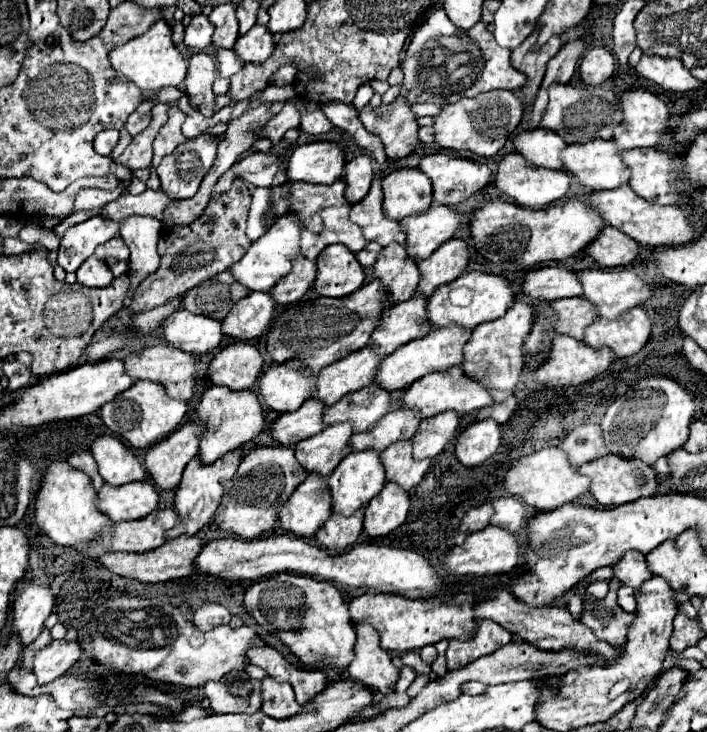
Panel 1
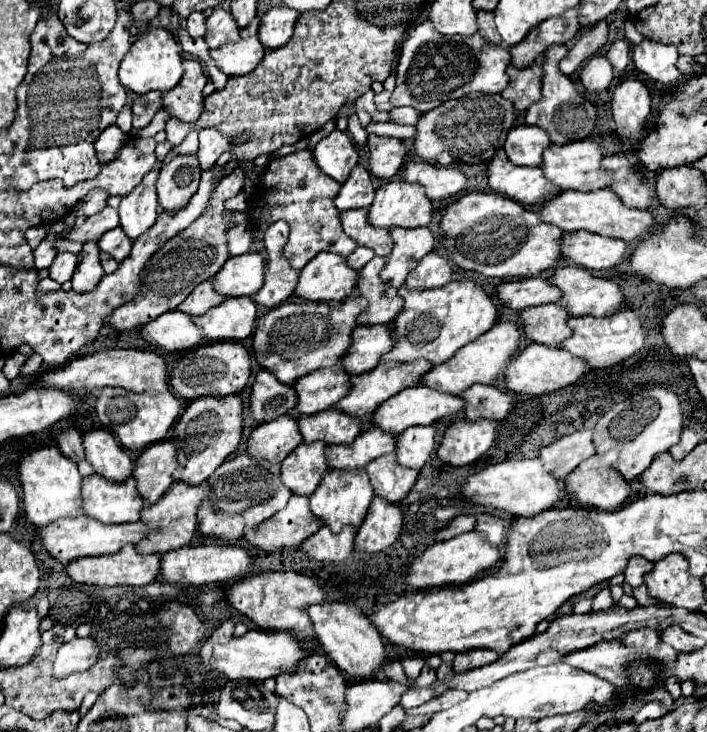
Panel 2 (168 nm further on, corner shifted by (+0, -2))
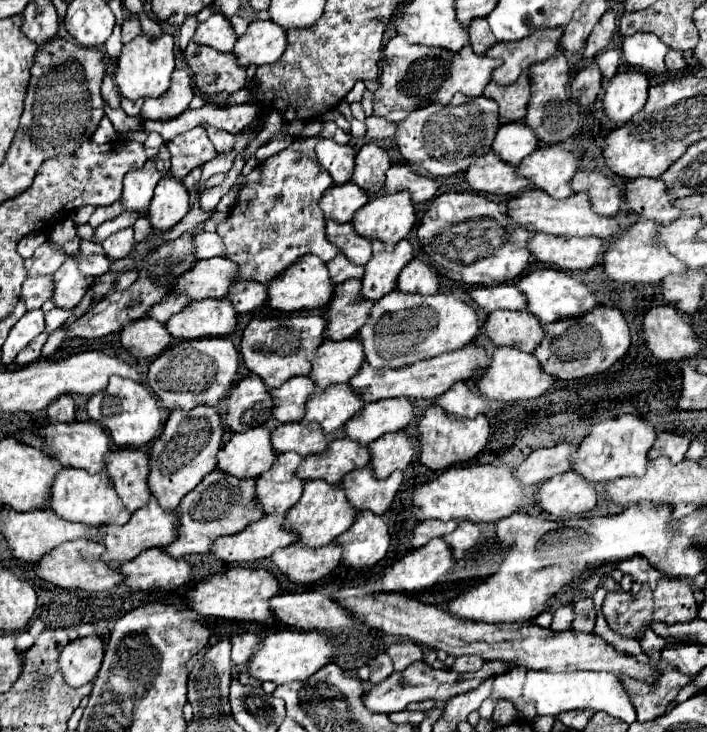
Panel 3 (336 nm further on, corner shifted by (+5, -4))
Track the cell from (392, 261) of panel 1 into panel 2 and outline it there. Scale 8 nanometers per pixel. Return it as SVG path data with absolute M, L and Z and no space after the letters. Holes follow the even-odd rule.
M374 256L366 268L360 270L358 292L368 298L368 308L366 314L362 314L362 324L392 322L402 310L402 296L398 294L398 288L380 278L384 266L386 256Z

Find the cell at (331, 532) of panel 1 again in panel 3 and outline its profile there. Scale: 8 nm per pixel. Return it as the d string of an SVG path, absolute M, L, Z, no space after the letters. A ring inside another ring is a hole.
M299 542L277 550L271 556L273 564L279 568L279 572L289 578L293 584L309 586L327 574L331 574L341 560L341 548L337 544L327 544L315 550L301 548Z

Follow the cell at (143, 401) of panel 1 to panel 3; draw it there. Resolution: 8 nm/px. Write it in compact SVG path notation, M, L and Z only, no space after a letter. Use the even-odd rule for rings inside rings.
M117 375L110 377L104 391L89 398L87 416L103 426L119 448L141 448L155 440L161 430L161 408L157 398L149 390L145 390L143 384Z

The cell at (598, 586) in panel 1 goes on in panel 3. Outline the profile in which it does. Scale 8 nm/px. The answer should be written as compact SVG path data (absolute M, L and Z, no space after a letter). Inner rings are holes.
M567 604L567 606L561 606L555 610L551 628L553 630L567 630L567 628L571 628L571 622L573 622L573 606Z

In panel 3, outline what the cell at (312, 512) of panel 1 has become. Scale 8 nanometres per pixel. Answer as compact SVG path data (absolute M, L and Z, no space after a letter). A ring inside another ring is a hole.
M263 516L233 536L221 536L211 546L211 554L225 564L269 558L275 550L297 540L295 532L285 532L281 528L283 518L285 516Z

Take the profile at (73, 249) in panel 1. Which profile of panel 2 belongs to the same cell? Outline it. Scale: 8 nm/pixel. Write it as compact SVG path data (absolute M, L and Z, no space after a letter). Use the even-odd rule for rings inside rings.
M60 252L52 266L50 266L50 278L54 278L56 282L64 284L66 280L72 278L74 270L76 270L76 264L78 264L78 254L72 254L72 252Z

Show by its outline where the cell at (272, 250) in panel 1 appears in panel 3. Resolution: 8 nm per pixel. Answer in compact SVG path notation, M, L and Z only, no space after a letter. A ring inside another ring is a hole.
M209 258L199 260L191 270L187 270L173 284L171 294L185 294L191 300L205 298L225 298L227 290L233 284L233 276L237 274L237 266L231 264L229 258Z

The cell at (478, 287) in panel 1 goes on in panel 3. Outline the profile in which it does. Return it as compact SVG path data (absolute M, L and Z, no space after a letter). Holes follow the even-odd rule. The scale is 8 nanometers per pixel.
M393 290L375 302L365 326L353 338L363 344L365 362L373 368L401 368L443 352L459 350L469 344L477 332L479 320L475 310L453 294L423 296Z

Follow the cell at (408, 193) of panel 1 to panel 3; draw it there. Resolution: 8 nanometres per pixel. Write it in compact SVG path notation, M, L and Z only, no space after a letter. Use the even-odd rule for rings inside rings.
M397 192L369 200L353 216L351 224L359 236L369 240L377 238L387 250L393 250L395 244L403 240L415 224L415 210L409 192Z

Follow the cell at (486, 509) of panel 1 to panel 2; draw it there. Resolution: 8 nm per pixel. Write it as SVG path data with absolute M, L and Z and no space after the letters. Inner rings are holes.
M462 514L462 516L456 516L444 530L440 530L436 534L436 540L450 540L454 536L460 536L464 532L470 532L474 530L476 526L476 516L474 514Z

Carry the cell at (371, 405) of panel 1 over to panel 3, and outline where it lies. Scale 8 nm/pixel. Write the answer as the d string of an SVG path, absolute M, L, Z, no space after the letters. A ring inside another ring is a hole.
M281 424L271 432L271 444L277 454L297 452L299 456L319 454L327 448L327 438L317 424Z

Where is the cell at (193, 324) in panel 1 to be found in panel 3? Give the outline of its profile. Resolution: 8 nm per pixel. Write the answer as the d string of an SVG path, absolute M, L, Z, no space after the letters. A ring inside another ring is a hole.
M149 318L133 320L133 322L125 324L125 328L121 330L121 344L123 344L123 348L131 356L137 356L137 358L157 356L171 342L173 342L173 338L169 336L167 328L161 322L149 320Z

